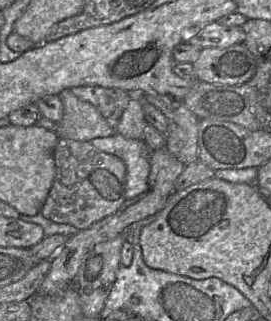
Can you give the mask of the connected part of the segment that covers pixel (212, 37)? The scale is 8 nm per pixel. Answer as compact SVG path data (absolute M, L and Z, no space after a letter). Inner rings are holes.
M213 22L202 28L187 43L200 48L227 48L243 44L245 32L241 26L227 26Z

